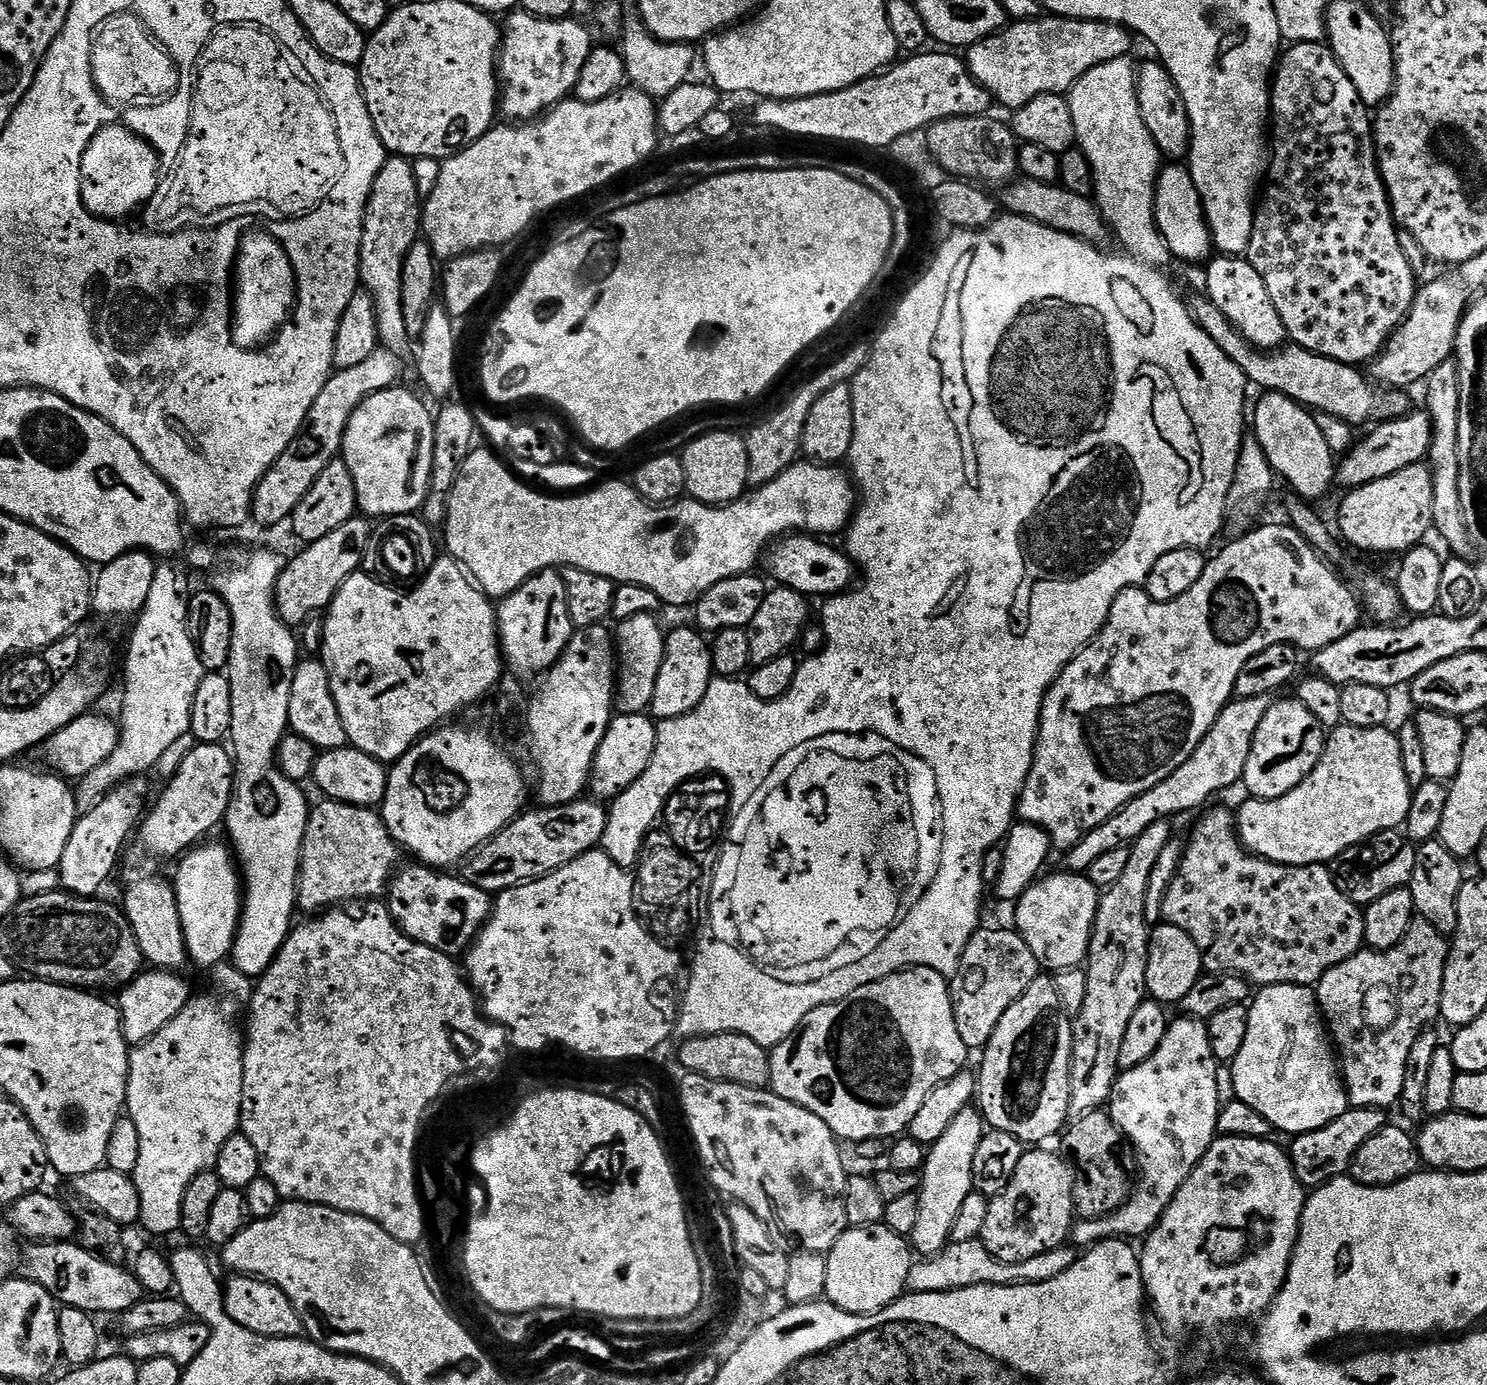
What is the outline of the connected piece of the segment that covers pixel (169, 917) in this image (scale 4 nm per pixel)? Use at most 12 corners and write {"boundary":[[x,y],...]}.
{"boundary":[[144,876],[122,911],[156,970],[189,963],[176,889]]}

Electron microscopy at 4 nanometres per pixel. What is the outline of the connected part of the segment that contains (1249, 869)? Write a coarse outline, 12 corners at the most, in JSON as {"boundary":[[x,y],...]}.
{"boundary":[[1204,816],[1164,896],[1204,972],[1315,986],[1365,947],[1322,864]]}

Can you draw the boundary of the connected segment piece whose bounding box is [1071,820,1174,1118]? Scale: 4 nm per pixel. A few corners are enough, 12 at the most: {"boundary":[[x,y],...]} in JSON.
{"boundary":[[1173,825],[1132,841],[1103,889],[1072,1026],[1072,1111],[1112,1099],[1146,999],[1146,890]]}

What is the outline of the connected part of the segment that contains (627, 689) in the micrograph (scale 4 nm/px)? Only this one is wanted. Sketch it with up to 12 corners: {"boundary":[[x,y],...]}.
{"boundary":[[655,615],[614,628],[619,715],[647,713],[664,661]]}

